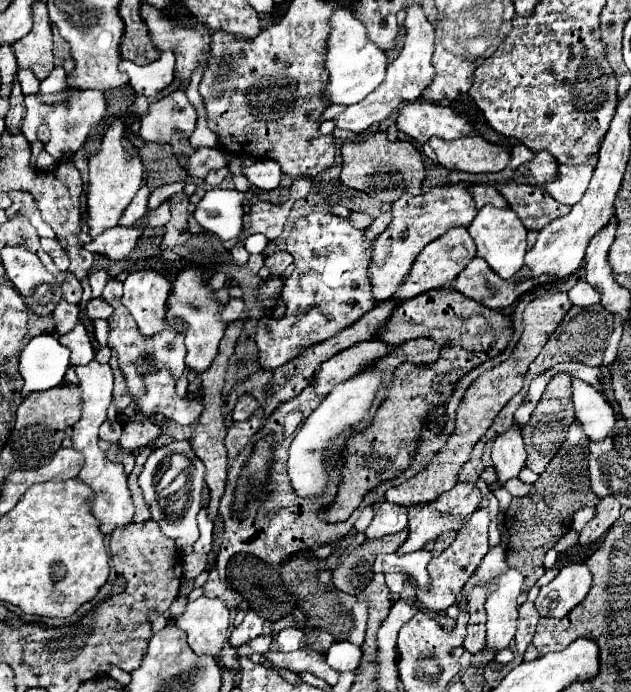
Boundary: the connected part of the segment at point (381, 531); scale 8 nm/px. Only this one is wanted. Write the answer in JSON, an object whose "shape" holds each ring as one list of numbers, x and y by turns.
{"shape":[[382,502,378,506,378,512,372,520,372,524,368,526,368,530,364,532,366,540,378,540,382,536,400,532,408,528,408,516,406,516,406,506,396,506,390,502]]}

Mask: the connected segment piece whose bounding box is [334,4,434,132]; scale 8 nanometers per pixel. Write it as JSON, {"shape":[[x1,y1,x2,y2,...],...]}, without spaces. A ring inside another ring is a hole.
{"shape":[[412,4,406,8,406,40,404,40,404,48,400,52,400,56,388,66,386,70,386,80,372,92,368,94,362,102,352,104,346,108,346,112,342,112,336,120,338,128,344,130,352,130,352,132,364,132,366,128,370,128,374,122,382,122,386,120,392,112,396,112,400,106,404,106,406,102,414,102,420,98,422,90,428,86,428,82,434,76,434,66,432,66,432,54,434,54,434,28,432,24,426,20,422,6]]}

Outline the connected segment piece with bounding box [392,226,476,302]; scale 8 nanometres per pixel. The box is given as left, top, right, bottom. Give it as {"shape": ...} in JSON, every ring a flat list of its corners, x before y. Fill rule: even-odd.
{"shape":[[464,226,460,228,452,228,448,234,444,234,442,238,430,242,422,252,420,256,416,258,416,264,412,266,412,274,404,280,404,284,400,286,400,290,396,292,396,296,392,300,398,300,398,302,404,302,404,300,410,300,422,292,428,292,432,288,440,288,444,286,446,282,454,280,466,266,468,262,476,256,476,246,474,246,474,240,470,238,468,230]]}

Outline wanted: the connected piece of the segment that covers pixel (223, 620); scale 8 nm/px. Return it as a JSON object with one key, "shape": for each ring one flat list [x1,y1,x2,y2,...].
{"shape":[[200,596,188,602,186,612,174,620,174,624,186,632,188,646,196,654,216,656,228,636,230,610,218,598]]}

